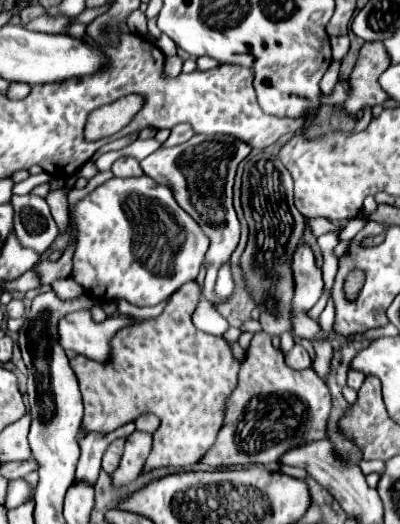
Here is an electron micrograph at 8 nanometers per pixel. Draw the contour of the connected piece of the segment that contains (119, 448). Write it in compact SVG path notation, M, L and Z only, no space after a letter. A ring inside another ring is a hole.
M124 438L114 440L114 442L108 446L108 450L104 452L104 456L102 456L102 468L104 468L108 474L112 474L112 472L118 468L120 458L122 458L122 452L124 452Z

